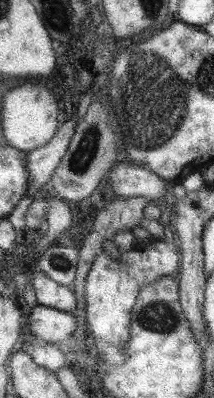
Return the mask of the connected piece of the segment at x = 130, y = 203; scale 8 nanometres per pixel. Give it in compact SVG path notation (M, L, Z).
M128 197L128 198L117 198L114 202L106 204L93 220L93 225L84 236L81 247L77 253L77 270L76 275L73 278L72 289L76 293L76 307L72 311L73 315L77 319L77 329L73 333L70 341L78 342L84 340L85 330L84 322L88 322L85 316L84 301L85 301L85 277L89 274L90 268L93 266L94 260L102 252L102 243L106 240L113 240L114 235L122 231L131 231L132 228L138 226L138 222L142 218L142 211L146 208L146 205L150 204L149 200L144 200L142 197Z

